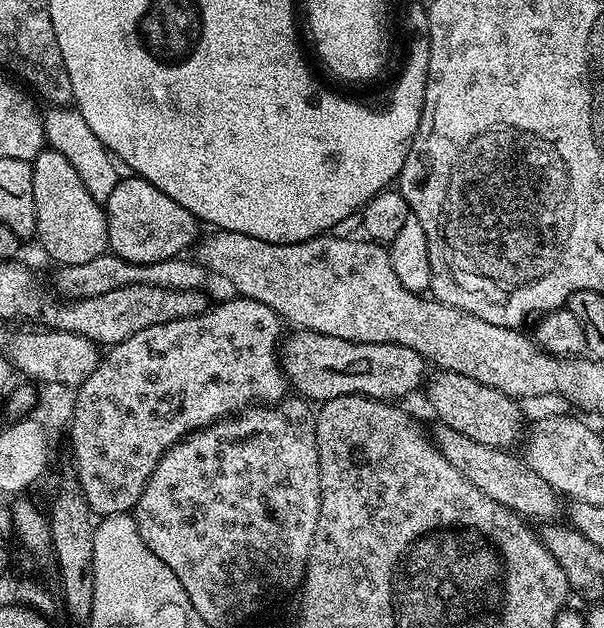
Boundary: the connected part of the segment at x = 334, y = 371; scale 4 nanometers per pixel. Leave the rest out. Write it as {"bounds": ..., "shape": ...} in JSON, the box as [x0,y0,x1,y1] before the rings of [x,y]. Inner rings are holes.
{"bounds":[279,331,426,402],"shape":[[[293,331],[293,336],[283,341],[279,349],[280,367],[284,375],[288,377],[288,383],[296,388],[301,397],[309,402],[323,402],[330,398],[342,398],[343,396],[368,396],[372,400],[385,402],[399,401],[399,396],[408,396],[416,387],[423,385],[426,380],[424,367],[426,361],[422,354],[410,350],[410,346],[398,346],[397,344],[363,344],[362,342],[350,342],[346,338],[330,338],[326,334],[317,332]]]}

